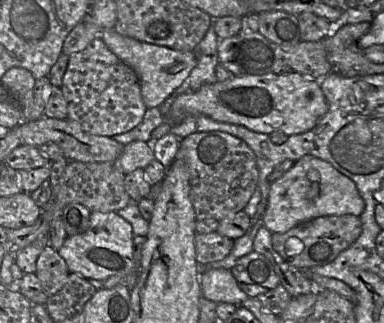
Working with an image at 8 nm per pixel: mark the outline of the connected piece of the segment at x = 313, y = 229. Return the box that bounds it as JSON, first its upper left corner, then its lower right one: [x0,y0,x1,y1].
[271,216,362,271]

